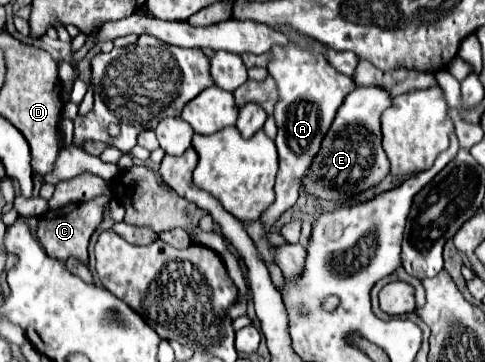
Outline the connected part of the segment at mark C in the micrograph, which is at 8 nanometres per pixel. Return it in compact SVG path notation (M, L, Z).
M99 195L93 197L89 201L79 201L79 203L69 203L61 209L49 209L39 217L37 223L37 239L43 245L45 253L49 257L67 261L69 257L79 259L83 265L89 265L87 259L87 245L89 245L89 237L93 235L93 231L97 229L97 225L103 221L103 213L109 207L109 197L107 195Z

